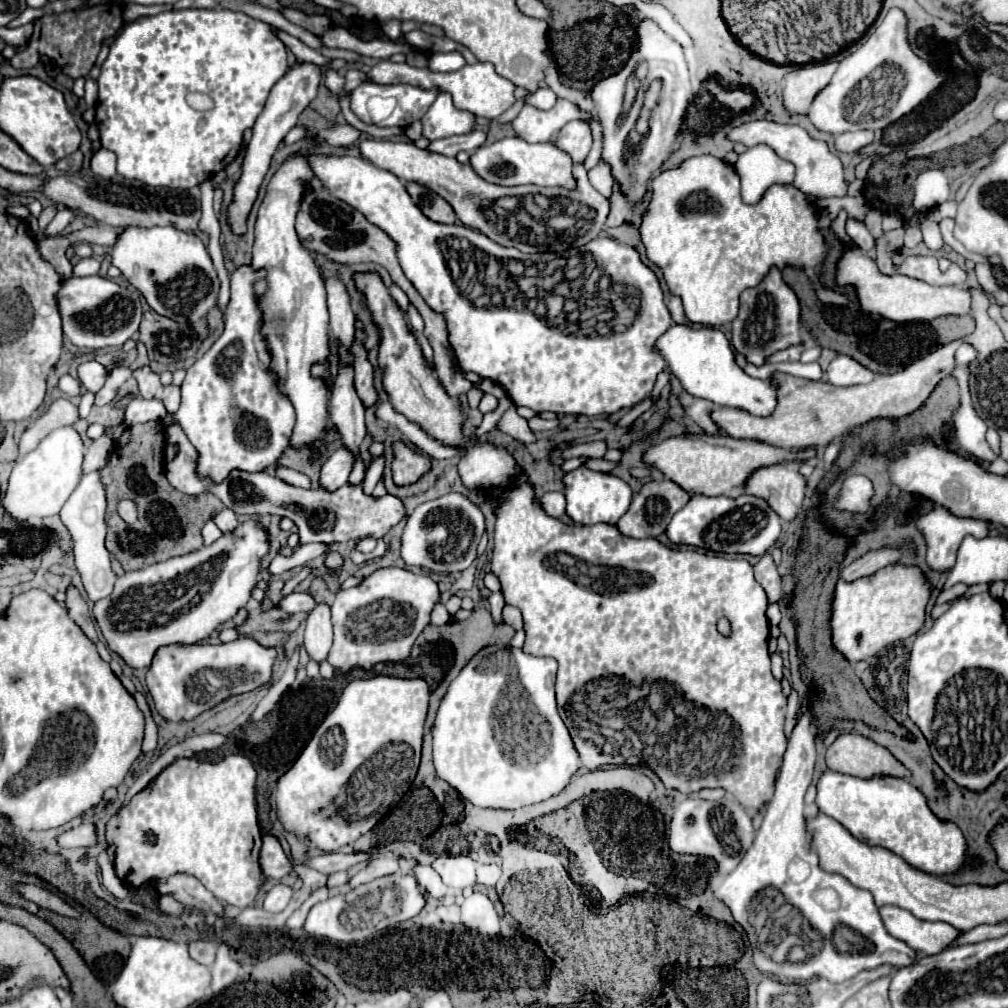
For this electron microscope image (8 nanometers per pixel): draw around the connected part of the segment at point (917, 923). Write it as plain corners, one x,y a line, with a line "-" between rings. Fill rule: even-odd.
881,906
879,914
893,938
923,954
939,954
959,936
957,930
943,926
943,922
923,922
913,914
907,914
907,910
899,910
897,906

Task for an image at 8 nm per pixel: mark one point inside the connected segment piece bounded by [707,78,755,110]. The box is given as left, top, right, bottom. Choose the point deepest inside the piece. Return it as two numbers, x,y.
734,99

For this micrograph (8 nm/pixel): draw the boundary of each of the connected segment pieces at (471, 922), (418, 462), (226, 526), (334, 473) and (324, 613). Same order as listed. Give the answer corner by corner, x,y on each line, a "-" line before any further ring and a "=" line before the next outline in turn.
473,894
463,902
461,922
467,930
473,930
491,940
497,940
501,936
499,916
493,908
493,902
485,894
=
397,440
391,444
391,448
393,448
391,472
393,472
393,482
397,486
415,484
423,478
425,472
431,470
431,458
419,454
413,446
=
219,510
211,520
213,520
217,526
221,526
221,532
233,530
233,528
239,524
239,520
237,520
237,516
235,516
233,510
=
343,446
339,450
335,450
321,466
319,486
327,492
339,490
347,482
353,460
355,458
351,458
351,454
347,454
347,450
343,450
=
319,602
309,612
307,622
305,622
305,648
313,660
323,662
327,660
331,642
333,642
331,612
325,602

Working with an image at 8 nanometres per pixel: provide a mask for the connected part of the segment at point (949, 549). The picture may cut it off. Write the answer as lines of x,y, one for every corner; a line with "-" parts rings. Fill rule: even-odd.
933,508
917,522
927,542
927,564
935,572
949,572
951,558
955,558
965,536
985,538
989,522
975,522
973,518
955,518
947,510

